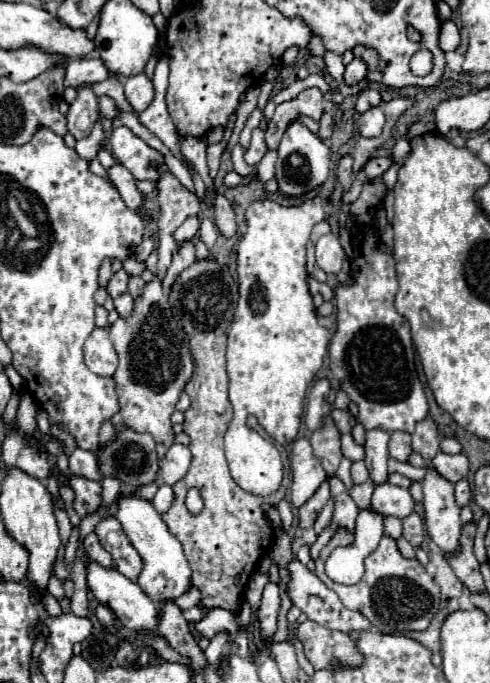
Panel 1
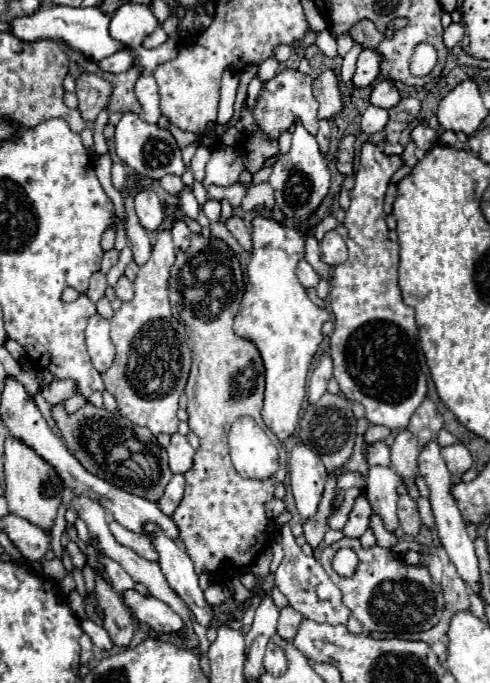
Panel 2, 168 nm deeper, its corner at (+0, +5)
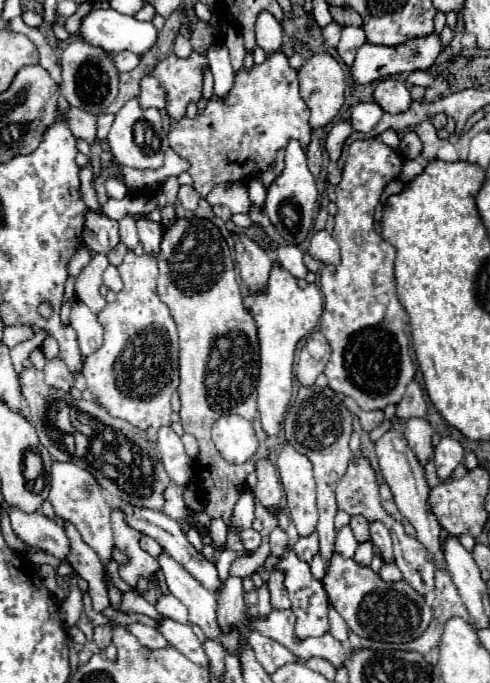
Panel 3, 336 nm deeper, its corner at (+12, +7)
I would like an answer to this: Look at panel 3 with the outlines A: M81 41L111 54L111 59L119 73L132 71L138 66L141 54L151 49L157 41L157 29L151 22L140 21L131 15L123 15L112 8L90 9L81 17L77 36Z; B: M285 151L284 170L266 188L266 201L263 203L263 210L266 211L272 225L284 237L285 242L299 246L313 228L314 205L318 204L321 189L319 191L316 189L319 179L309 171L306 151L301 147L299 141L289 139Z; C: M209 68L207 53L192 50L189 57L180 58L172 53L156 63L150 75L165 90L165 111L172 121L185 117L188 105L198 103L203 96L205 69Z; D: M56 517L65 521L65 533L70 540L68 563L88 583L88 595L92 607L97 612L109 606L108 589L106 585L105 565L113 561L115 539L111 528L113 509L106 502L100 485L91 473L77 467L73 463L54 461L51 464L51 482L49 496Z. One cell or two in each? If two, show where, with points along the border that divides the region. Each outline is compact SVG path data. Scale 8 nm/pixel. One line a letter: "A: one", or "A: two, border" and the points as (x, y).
A: two, border (111, 54), (120, 50), (130, 50), (140, 55)
B: one
C: one
D: two, border (65, 522), (69, 522), (75, 528), (104, 566)

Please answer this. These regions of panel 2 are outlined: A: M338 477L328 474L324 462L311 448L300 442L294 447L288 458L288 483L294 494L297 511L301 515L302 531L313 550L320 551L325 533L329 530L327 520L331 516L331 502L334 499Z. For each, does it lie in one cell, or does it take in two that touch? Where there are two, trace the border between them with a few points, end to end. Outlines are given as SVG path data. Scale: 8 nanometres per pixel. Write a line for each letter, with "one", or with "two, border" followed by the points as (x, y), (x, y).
A: two, border (329, 474), (326, 477), (317, 510), (312, 516), (302, 522)

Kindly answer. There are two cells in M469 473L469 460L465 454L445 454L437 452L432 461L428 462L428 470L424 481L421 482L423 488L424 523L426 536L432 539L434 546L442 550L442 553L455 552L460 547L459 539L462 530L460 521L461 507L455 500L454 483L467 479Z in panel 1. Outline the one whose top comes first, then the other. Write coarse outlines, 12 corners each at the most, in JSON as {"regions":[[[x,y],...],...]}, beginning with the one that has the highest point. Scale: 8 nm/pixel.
{"regions":[[[437,452],[428,466],[448,482],[467,479],[465,454]],[[428,466],[421,485],[427,538],[460,547],[454,483]]]}

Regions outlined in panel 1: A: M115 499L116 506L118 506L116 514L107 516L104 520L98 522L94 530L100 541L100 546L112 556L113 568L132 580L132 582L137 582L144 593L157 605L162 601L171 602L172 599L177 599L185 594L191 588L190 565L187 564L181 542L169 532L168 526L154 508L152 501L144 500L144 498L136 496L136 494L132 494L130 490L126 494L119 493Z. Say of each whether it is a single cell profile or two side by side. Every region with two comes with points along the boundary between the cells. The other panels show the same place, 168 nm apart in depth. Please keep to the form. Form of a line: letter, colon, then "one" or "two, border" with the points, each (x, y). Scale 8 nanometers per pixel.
A: two, border (114, 516), (141, 560), (142, 567), (137, 576), (137, 581)

